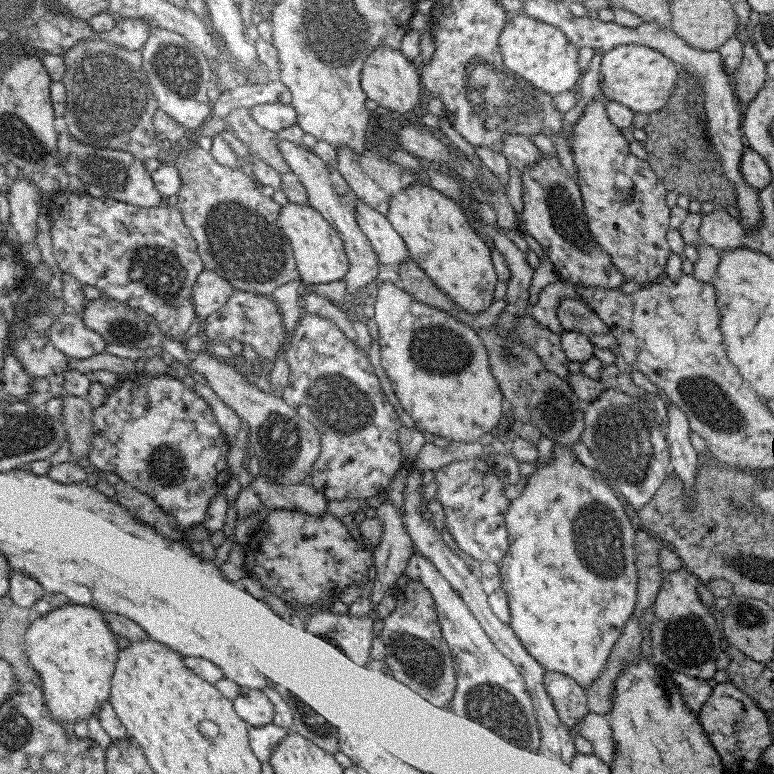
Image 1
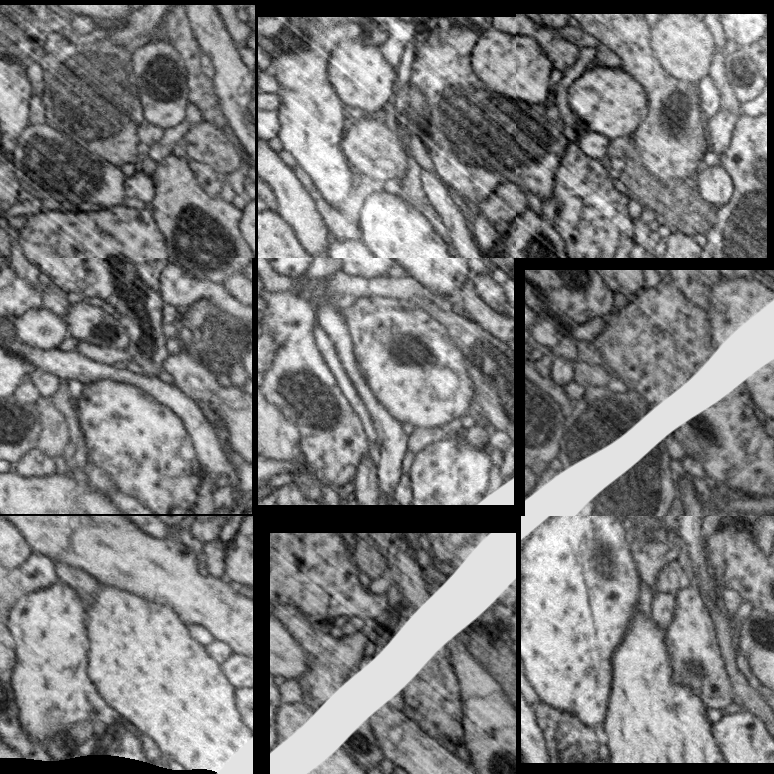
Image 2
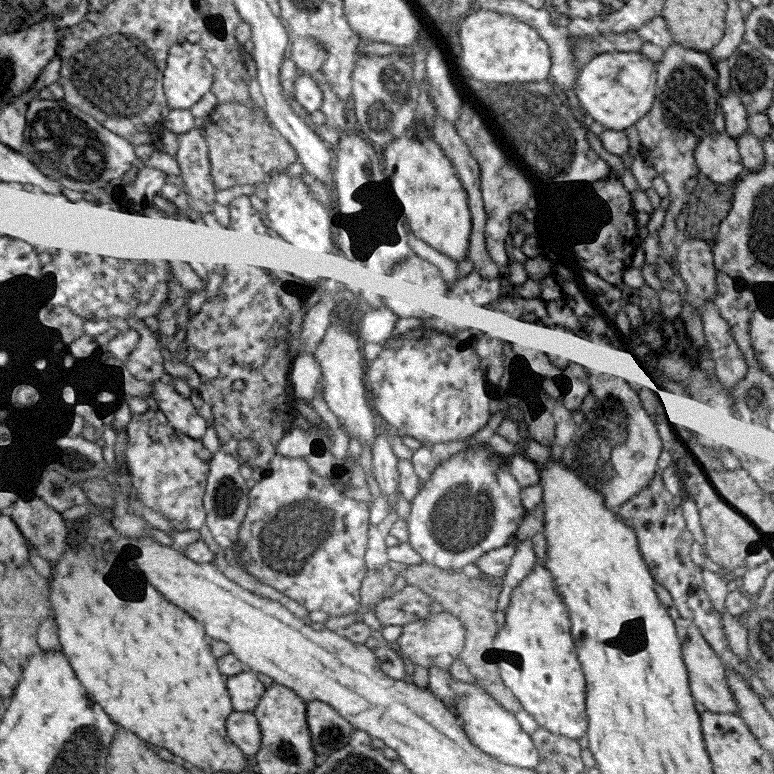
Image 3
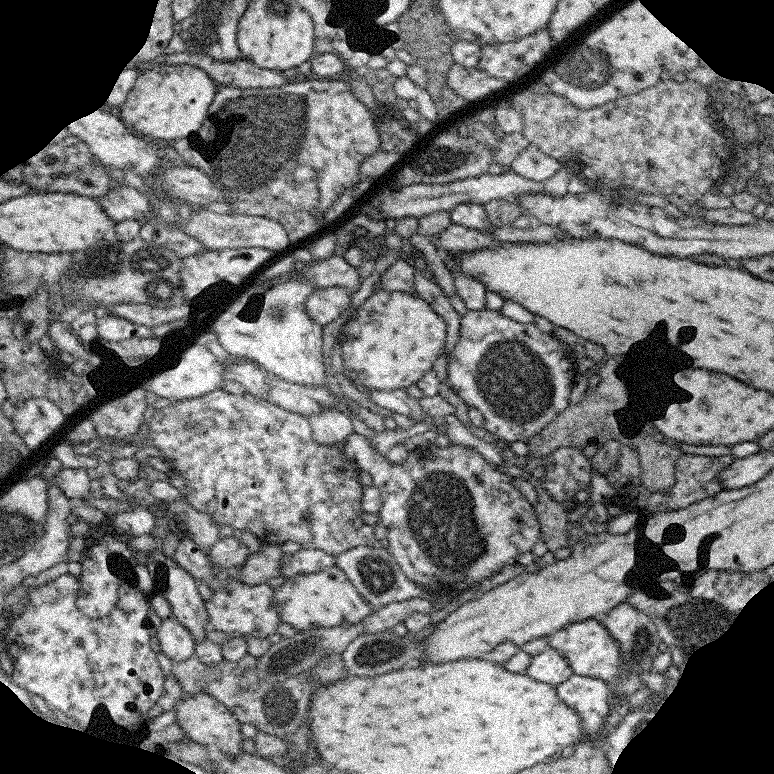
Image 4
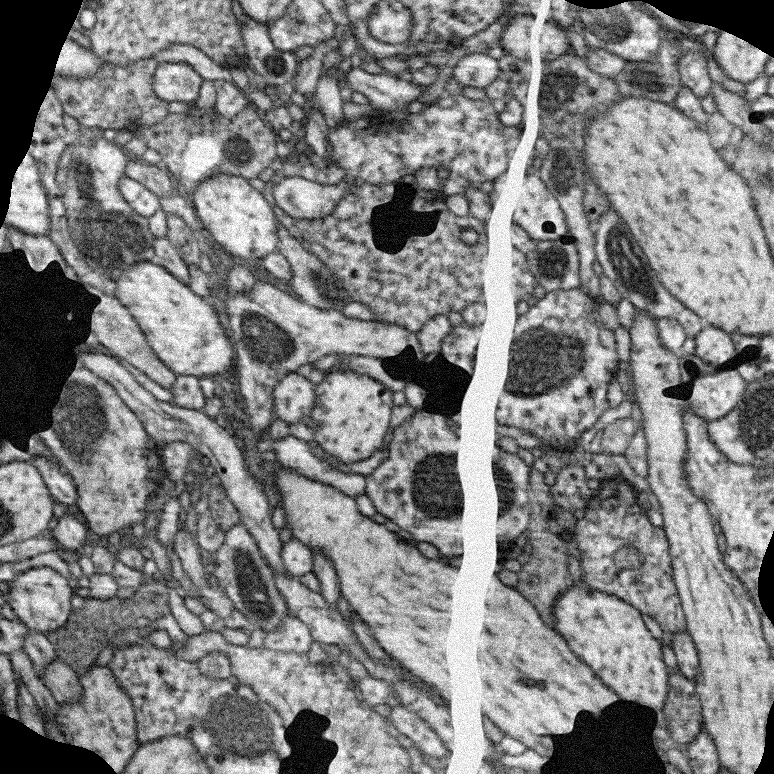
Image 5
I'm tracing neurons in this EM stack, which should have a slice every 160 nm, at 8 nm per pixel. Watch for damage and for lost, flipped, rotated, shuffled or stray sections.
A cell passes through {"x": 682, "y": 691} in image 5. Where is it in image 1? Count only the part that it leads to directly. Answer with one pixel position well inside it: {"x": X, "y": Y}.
{"x": 570, "y": 700}

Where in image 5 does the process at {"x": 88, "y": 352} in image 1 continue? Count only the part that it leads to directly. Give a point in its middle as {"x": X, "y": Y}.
{"x": 477, "y": 69}

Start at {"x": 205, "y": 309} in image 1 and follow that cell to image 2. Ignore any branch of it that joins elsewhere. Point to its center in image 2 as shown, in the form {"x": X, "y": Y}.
{"x": 178, "y": 287}

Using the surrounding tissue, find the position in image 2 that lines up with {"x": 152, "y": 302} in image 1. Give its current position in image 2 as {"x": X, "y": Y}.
{"x": 120, "y": 300}

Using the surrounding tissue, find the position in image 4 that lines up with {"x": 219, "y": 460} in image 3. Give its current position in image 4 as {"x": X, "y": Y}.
{"x": 344, "y": 554}

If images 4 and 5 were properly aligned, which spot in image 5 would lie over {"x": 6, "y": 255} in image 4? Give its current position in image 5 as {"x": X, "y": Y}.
{"x": 33, "y": 152}

